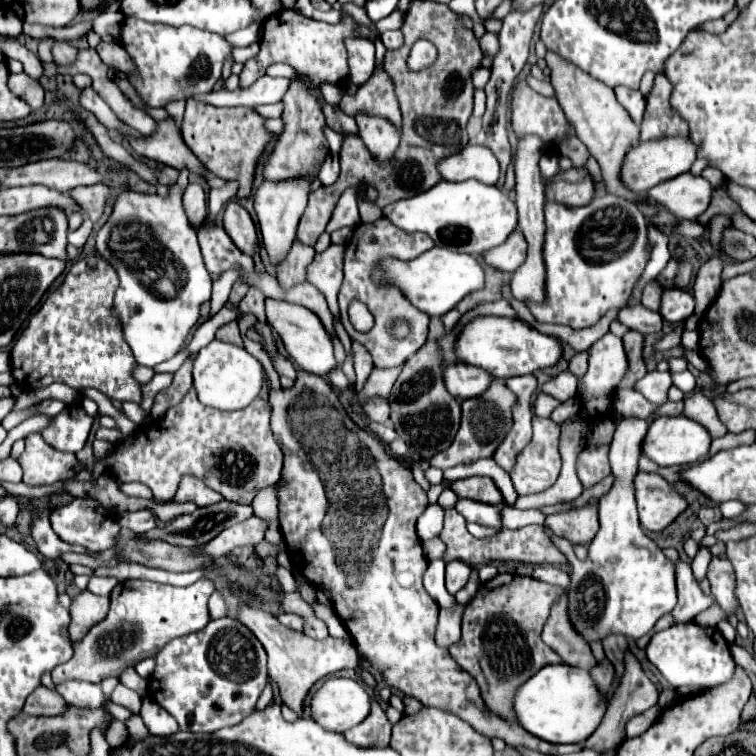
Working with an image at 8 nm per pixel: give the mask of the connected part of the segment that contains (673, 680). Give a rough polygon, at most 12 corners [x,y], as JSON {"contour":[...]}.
{"contour":[[716,628],[656,632],[648,660],[674,688],[720,686],[736,662]]}

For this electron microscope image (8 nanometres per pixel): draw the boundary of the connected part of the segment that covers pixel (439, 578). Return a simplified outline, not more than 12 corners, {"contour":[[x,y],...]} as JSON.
{"contour":[[430,560],[424,588],[440,608],[456,598],[446,590],[446,562]]}

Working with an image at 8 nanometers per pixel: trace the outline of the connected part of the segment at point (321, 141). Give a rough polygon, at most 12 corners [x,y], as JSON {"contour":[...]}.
{"contour":[[320,98],[284,100],[264,180],[316,180],[328,154]]}

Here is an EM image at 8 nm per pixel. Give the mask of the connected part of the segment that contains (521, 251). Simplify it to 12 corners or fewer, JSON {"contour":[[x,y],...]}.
{"contour":[[516,230],[504,244],[482,252],[488,266],[514,274],[528,244]]}

